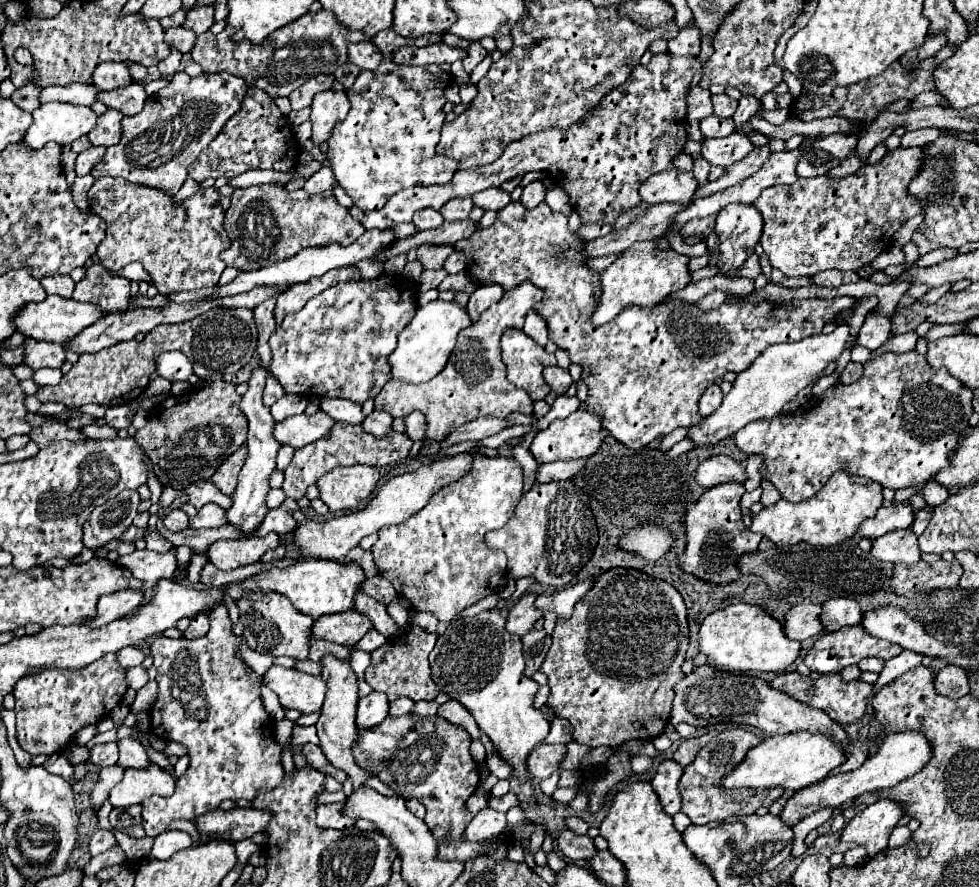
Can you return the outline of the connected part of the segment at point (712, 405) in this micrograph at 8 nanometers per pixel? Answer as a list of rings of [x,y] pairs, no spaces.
[[[711,385],[703,397],[699,399],[699,413],[701,417],[709,417],[713,411],[717,411],[717,407],[721,405],[723,401],[723,393],[721,393],[721,387],[719,385]]]

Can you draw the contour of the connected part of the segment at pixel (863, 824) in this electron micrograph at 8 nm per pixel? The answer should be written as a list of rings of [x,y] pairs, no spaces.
[[[879,799],[847,823],[847,827],[841,831],[841,841],[857,843],[867,849],[869,857],[873,857],[875,853],[887,849],[889,835],[901,817],[903,811],[895,801]]]

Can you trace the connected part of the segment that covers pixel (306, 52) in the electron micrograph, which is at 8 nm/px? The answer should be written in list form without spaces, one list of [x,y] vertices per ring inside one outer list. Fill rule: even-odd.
[[[321,9],[319,13],[307,13],[307,15],[299,17],[297,21],[293,21],[291,25],[285,25],[285,27],[277,29],[277,33],[273,37],[265,39],[265,45],[253,45],[249,41],[231,41],[229,29],[221,31],[219,35],[213,35],[209,31],[201,33],[201,35],[197,35],[197,41],[195,41],[193,49],[191,49],[191,57],[193,57],[195,63],[199,63],[203,67],[205,73],[227,71],[227,73],[231,73],[235,77],[245,79],[247,85],[251,85],[251,87],[265,89],[275,99],[275,97],[287,97],[293,89],[301,87],[313,75],[333,73],[339,65],[349,61],[347,59],[347,45],[349,43],[359,43],[359,41],[369,41],[369,37],[363,31],[349,29],[349,27],[341,25],[333,13]]]

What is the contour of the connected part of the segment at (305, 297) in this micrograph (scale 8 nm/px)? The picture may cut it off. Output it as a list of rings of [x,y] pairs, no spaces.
[[[343,267],[343,269],[331,269],[329,273],[321,275],[321,277],[313,277],[303,285],[293,285],[289,287],[285,293],[281,293],[277,297],[277,305],[275,305],[275,323],[281,325],[281,321],[285,319],[287,313],[297,313],[305,301],[309,301],[313,295],[337,285],[337,283],[345,283],[345,281],[353,281],[359,279],[359,269],[357,267]]]

